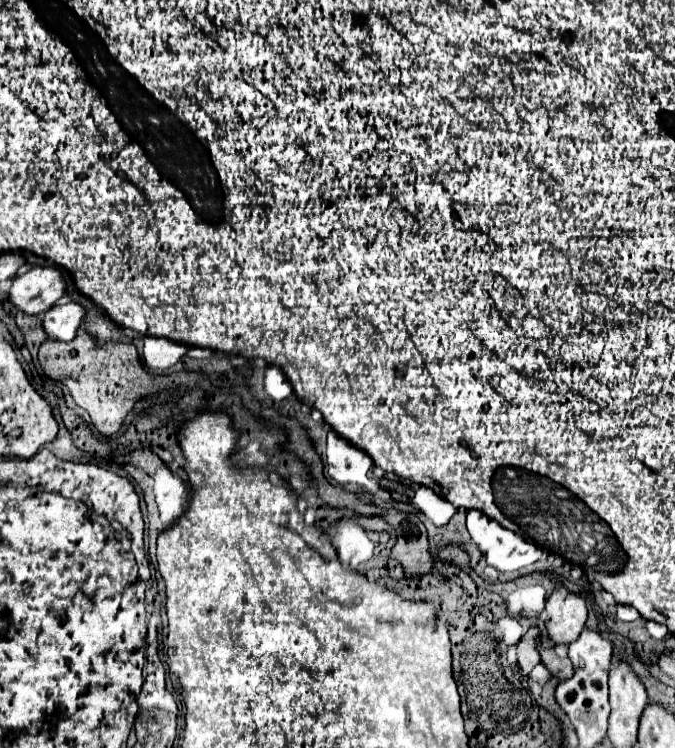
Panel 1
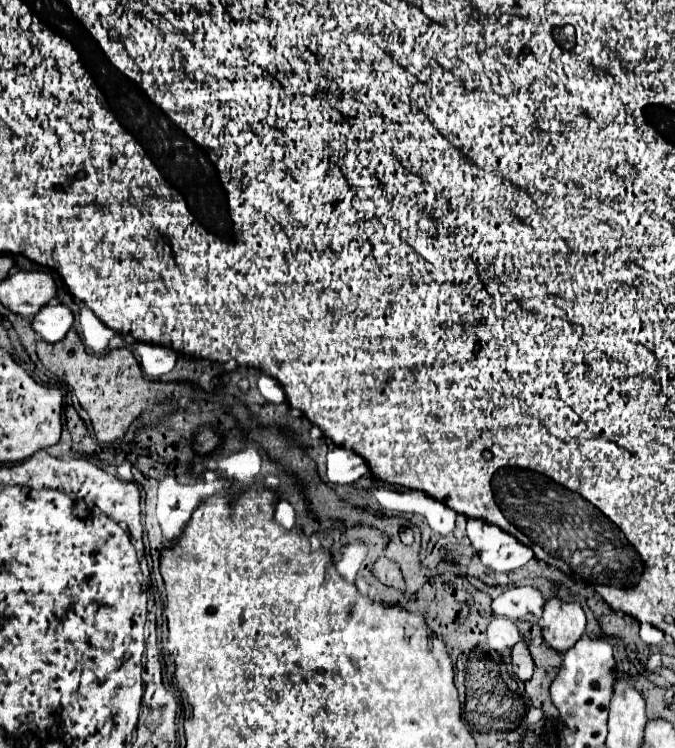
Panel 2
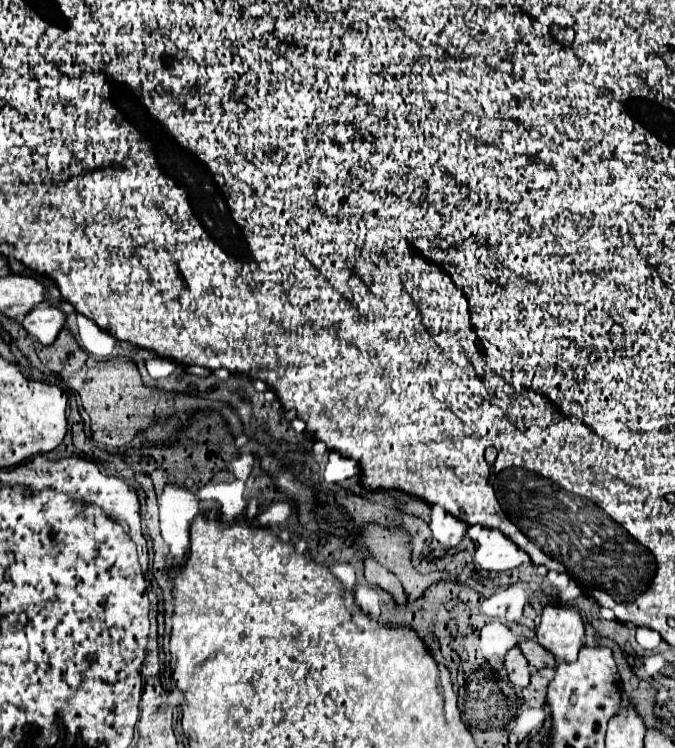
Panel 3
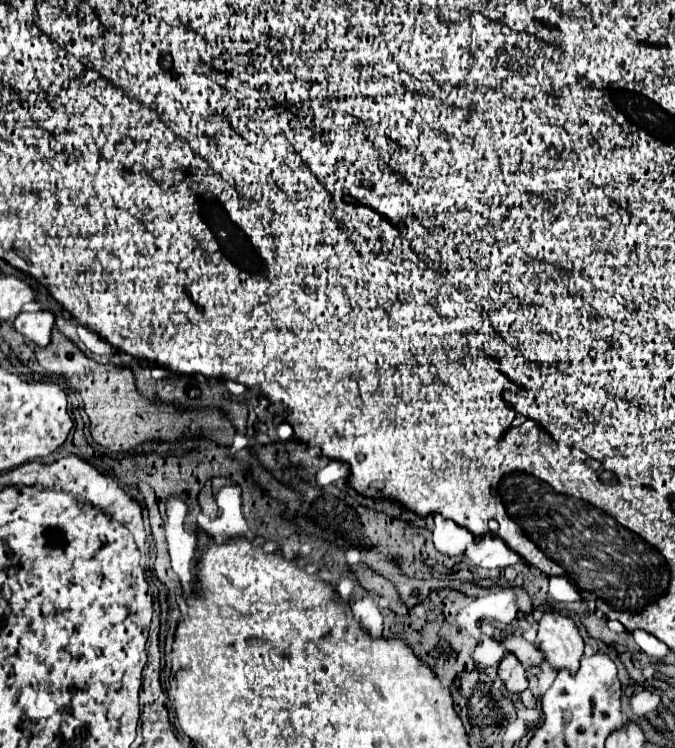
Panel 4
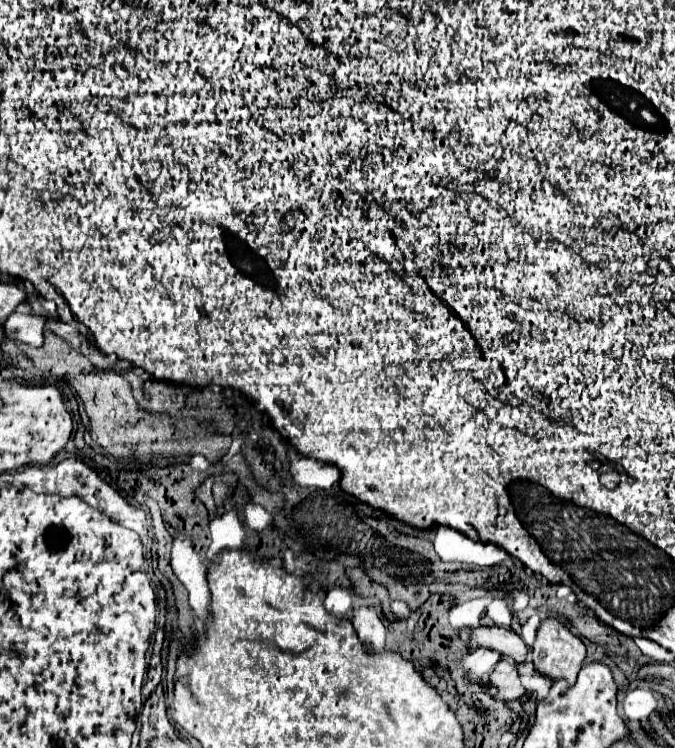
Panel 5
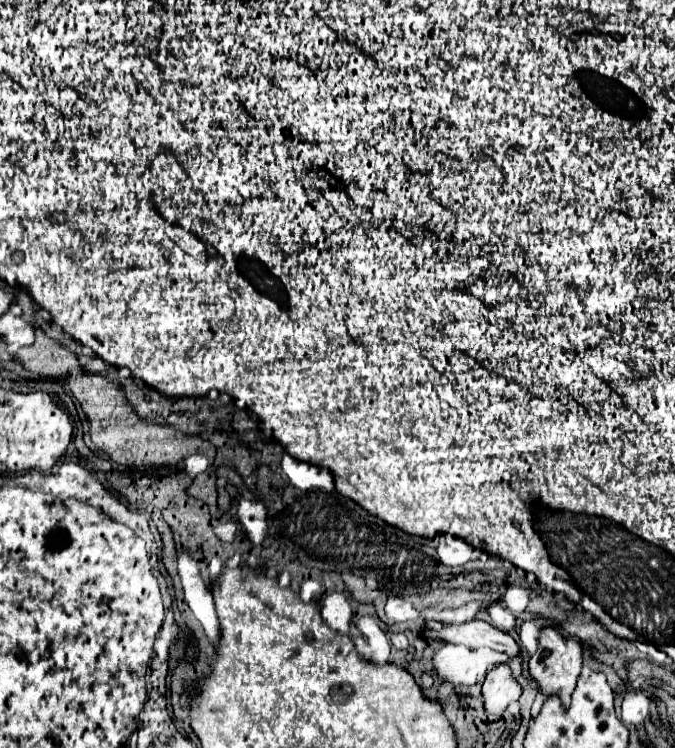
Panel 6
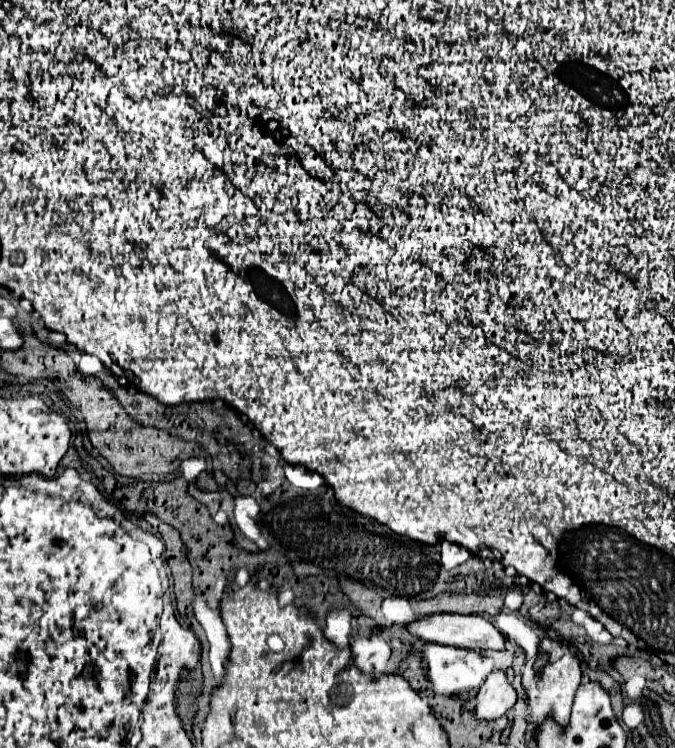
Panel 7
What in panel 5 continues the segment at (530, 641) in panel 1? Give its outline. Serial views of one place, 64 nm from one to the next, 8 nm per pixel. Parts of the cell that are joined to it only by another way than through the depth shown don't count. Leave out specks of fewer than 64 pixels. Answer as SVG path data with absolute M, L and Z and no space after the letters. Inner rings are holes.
M498 662L494 672L490 674L490 682L492 688L496 688L494 698L502 700L502 702L510 702L510 700L518 700L524 696L524 686L520 684L520 676L516 670L514 662Z

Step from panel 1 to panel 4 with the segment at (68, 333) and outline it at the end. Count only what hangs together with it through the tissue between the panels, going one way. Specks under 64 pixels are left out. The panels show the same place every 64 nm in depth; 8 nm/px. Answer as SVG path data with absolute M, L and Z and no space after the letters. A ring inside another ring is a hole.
M38 310L38 312L20 312L12 320L12 328L22 334L26 340L34 342L36 346L48 346L50 342L50 332L54 326L54 314L48 310Z

